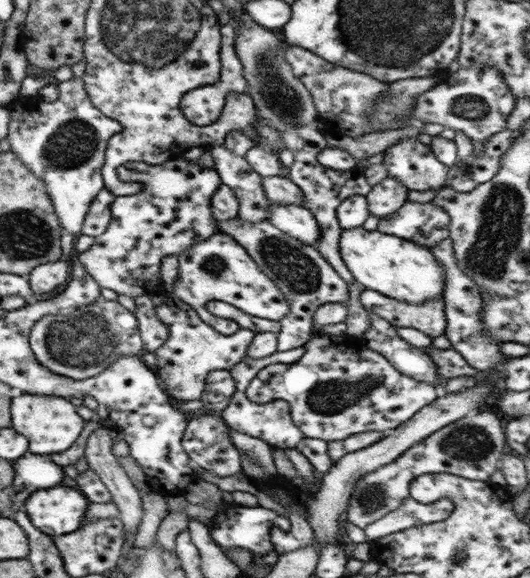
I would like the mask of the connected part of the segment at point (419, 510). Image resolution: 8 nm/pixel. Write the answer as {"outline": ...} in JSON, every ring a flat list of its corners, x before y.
{"outline":[[409,497,397,509,383,517,376,518,364,527,365,541,367,543,377,541,377,539,387,537,390,533,443,521,451,515,454,509,454,503,449,498,422,504]]}

